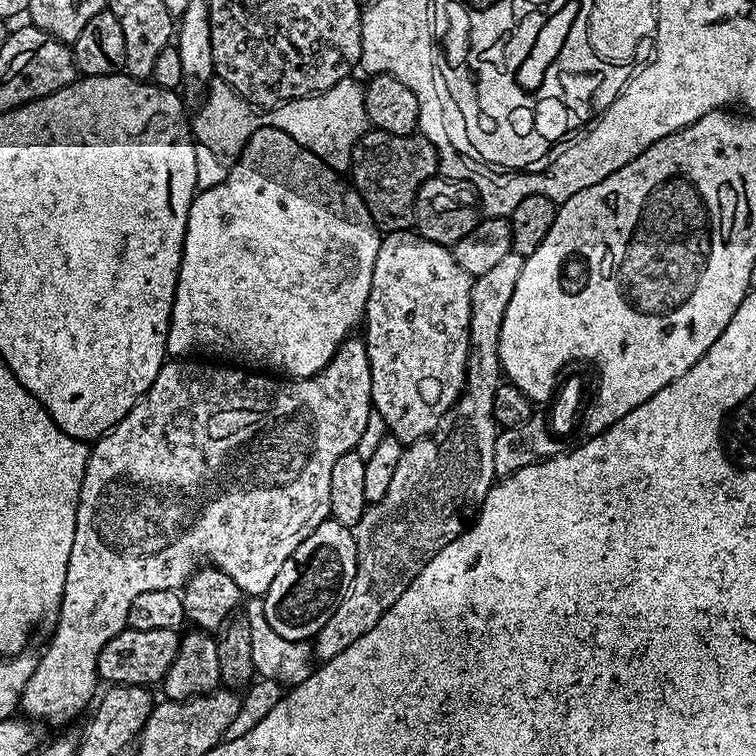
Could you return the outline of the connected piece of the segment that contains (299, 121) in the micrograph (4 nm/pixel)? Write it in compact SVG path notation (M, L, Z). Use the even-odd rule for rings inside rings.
M349 78L338 82L330 90L318 92L314 96L301 96L299 100L281 103L278 126L290 134L302 147L308 148L322 162L326 162L335 172L344 174L352 167L352 151L364 133L369 131L364 84Z

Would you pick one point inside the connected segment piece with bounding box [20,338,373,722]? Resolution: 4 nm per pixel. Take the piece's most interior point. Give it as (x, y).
(215, 465)

